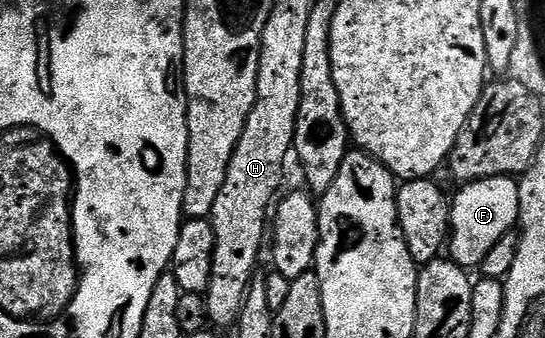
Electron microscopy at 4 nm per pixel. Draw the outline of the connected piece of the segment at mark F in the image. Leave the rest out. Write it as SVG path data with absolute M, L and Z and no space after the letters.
M486 177L480 181L468 181L460 189L463 190L451 201L449 257L462 269L474 271L474 269L478 270L482 266L485 255L489 255L489 251L493 251L493 247L497 247L499 240L520 224L519 181L515 177Z

